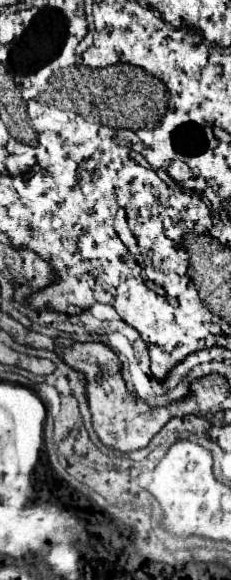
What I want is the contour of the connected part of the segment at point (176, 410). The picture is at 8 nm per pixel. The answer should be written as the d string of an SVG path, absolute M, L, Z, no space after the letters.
M55 339L55 349L59 357L73 369L87 375L87 397L93 415L93 429L99 439L115 447L123 453L143 449L153 439L155 433L171 419L187 415L187 403L171 403L167 407L149 407L147 403L137 401L125 389L125 381L121 377L121 361L119 357L103 343L79 343L71 339Z

